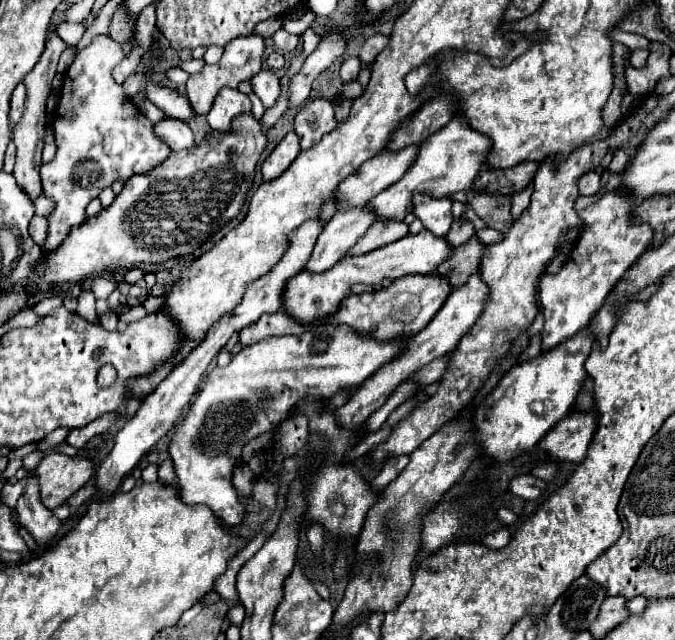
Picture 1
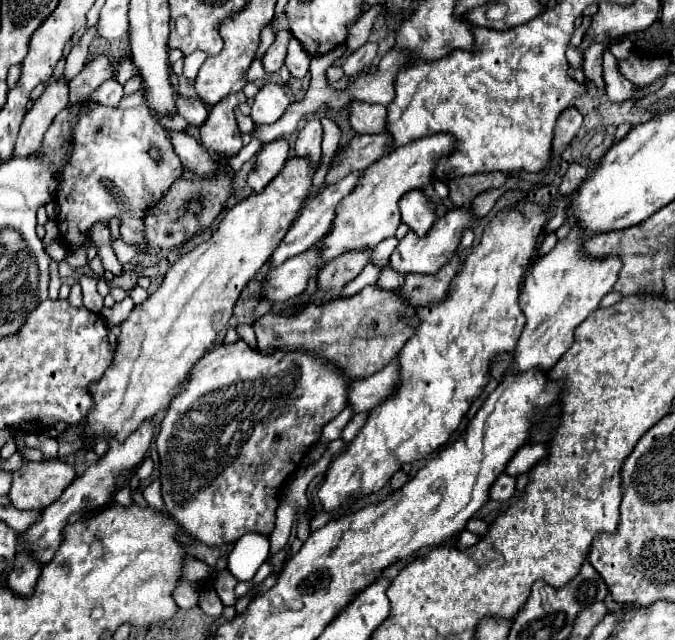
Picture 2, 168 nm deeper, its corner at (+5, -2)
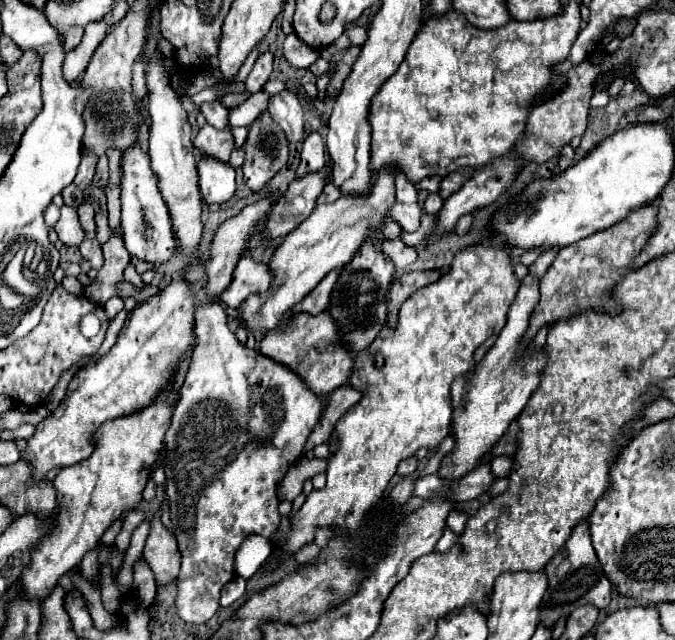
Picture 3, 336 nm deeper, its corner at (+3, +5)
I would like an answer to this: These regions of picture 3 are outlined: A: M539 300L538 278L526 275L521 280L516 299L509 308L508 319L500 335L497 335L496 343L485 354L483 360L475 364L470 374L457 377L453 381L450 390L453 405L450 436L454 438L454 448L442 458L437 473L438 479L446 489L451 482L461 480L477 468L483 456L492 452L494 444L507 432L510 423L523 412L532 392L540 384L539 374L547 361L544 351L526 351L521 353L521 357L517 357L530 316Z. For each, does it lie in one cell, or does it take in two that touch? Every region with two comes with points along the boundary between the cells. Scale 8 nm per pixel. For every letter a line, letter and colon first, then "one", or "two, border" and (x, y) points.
A: one

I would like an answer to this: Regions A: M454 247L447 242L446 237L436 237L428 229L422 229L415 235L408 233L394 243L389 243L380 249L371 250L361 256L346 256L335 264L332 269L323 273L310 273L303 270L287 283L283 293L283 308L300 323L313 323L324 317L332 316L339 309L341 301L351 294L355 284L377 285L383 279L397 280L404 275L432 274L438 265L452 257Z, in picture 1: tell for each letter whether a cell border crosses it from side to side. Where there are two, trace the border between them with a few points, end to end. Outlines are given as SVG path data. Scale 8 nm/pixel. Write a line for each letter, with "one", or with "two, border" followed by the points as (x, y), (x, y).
A: one

